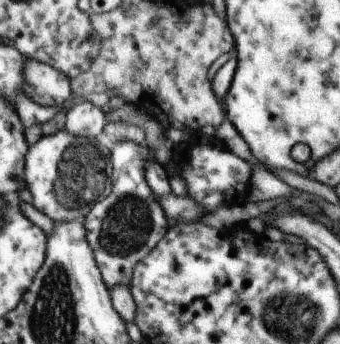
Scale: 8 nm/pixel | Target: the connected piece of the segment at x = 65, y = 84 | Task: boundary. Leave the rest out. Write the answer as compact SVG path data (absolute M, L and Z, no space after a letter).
M25 58L23 77L26 96L40 106L60 105L74 95L71 79L49 64Z

